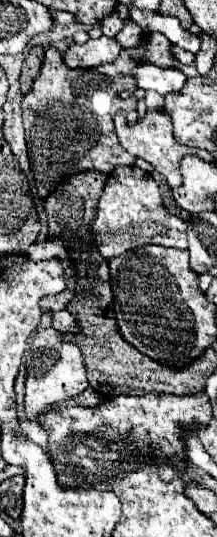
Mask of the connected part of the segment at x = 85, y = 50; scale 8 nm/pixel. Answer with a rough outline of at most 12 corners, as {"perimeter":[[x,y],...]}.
{"perimeter":[[102,35],[72,43],[64,63],[72,69],[112,63],[122,47]]}

